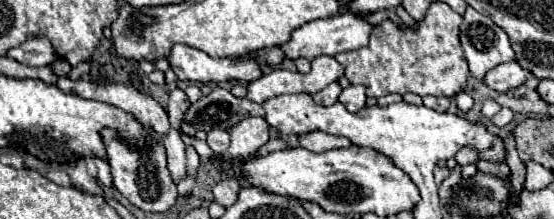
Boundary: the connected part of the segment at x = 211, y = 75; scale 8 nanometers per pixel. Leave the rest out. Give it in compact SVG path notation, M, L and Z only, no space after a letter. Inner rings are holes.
M175 44L167 60L177 78L185 82L251 82L261 76L261 68L259 64L255 64L255 60L211 58L187 44Z

